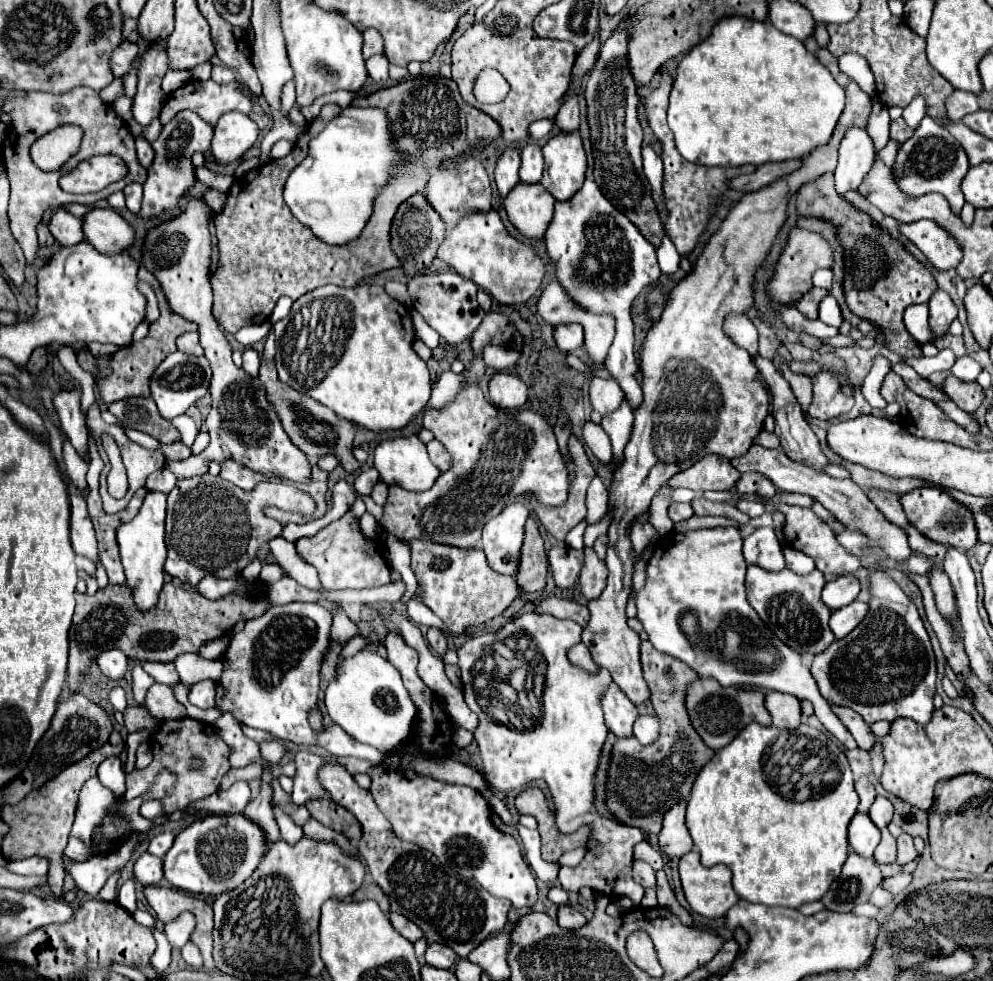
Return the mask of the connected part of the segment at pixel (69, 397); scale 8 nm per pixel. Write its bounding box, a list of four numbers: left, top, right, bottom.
[54,390,88,456]

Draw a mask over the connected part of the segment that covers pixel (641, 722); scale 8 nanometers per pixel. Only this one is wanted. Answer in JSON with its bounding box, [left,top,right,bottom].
[634,716,660,746]

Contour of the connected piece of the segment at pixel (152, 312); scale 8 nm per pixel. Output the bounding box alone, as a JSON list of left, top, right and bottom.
[138,282,160,322]

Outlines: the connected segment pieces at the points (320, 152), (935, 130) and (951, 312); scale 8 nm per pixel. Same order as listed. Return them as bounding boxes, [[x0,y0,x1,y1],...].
[[284,106,404,246],[894,118,970,214],[928,290,958,337]]

